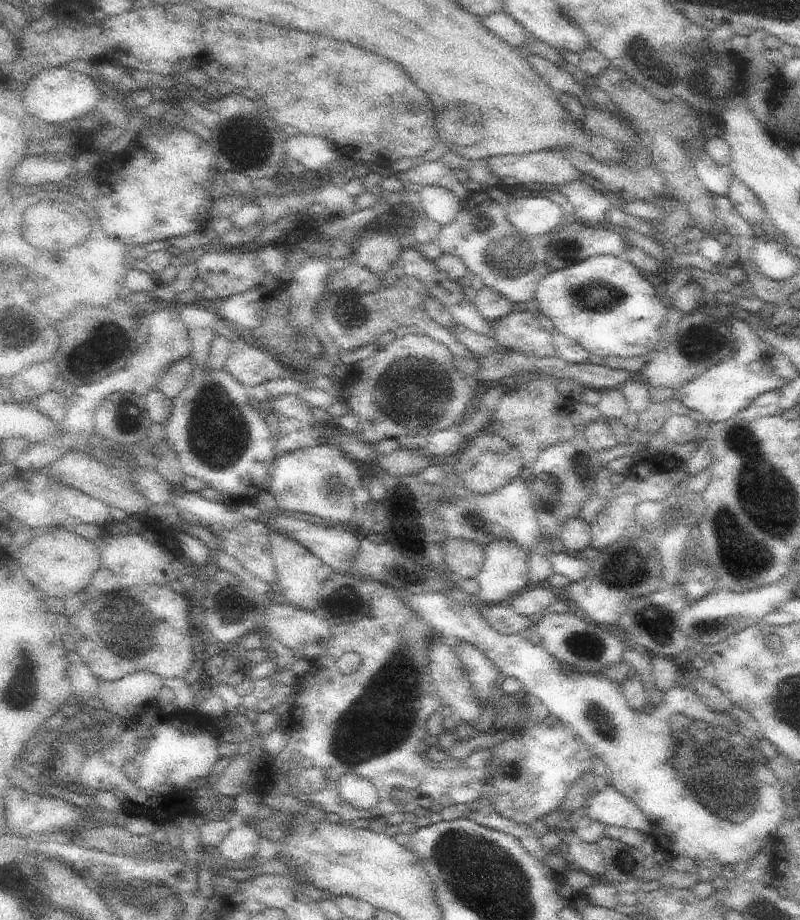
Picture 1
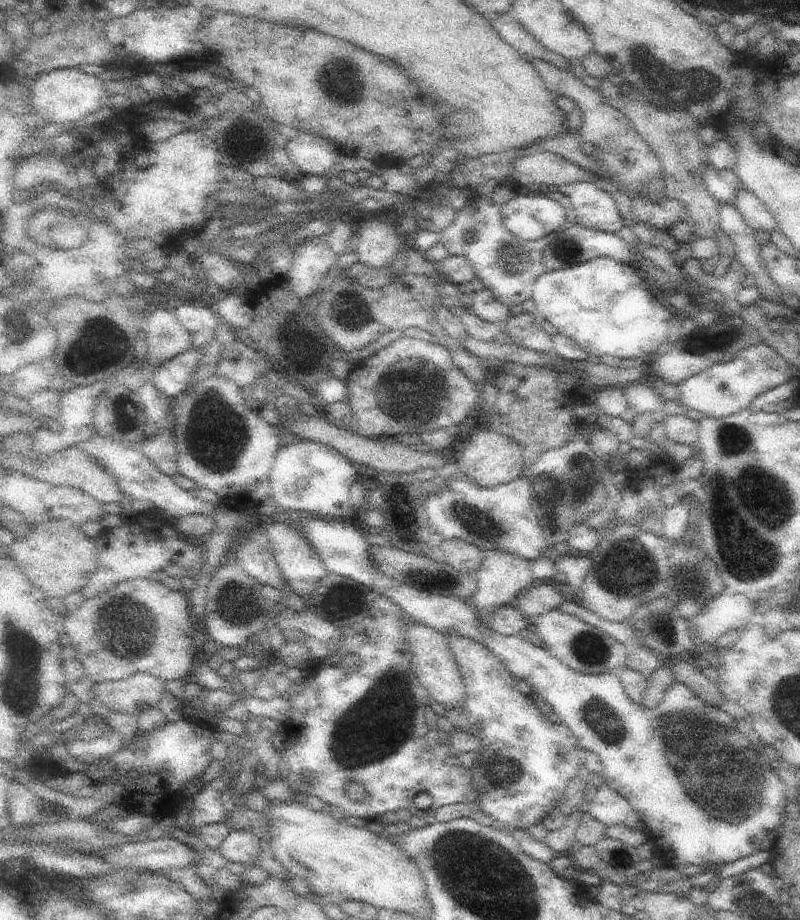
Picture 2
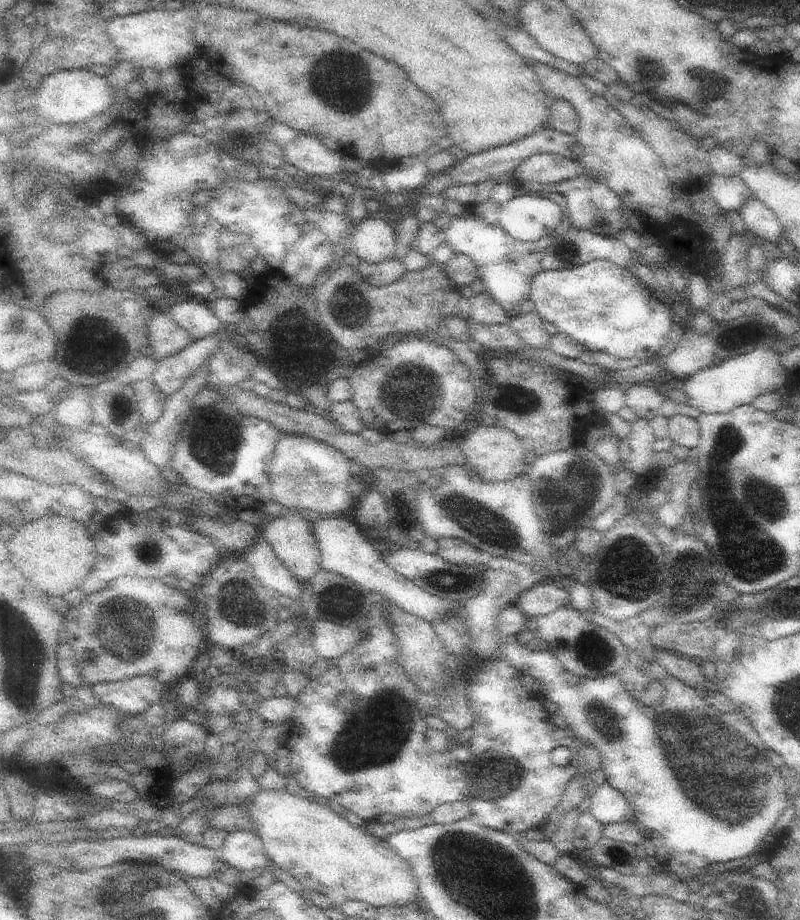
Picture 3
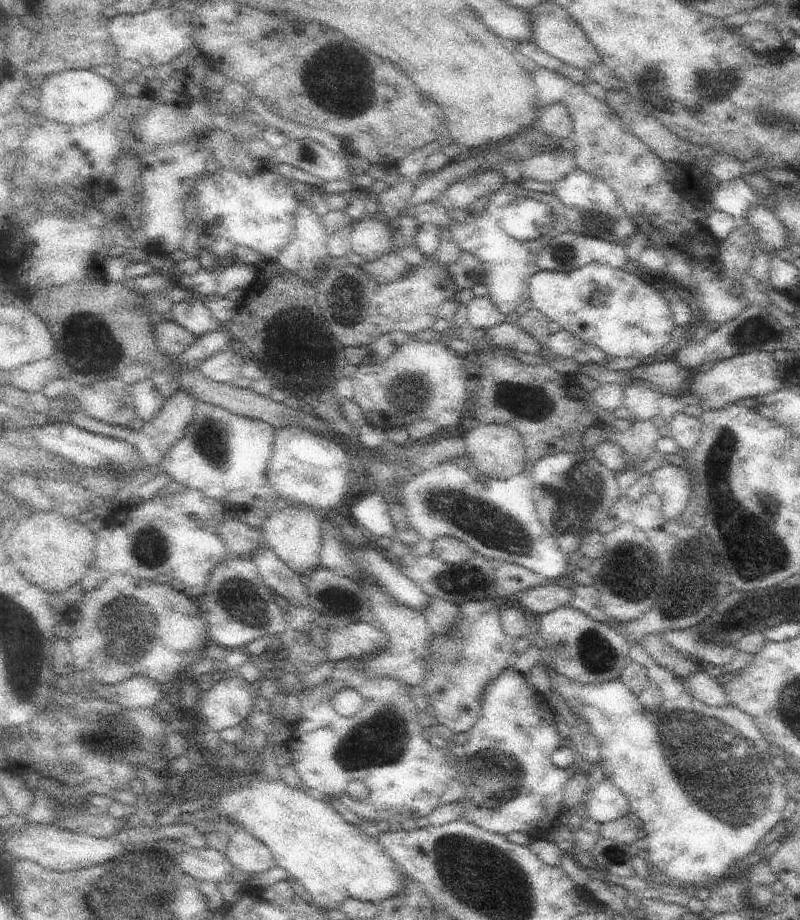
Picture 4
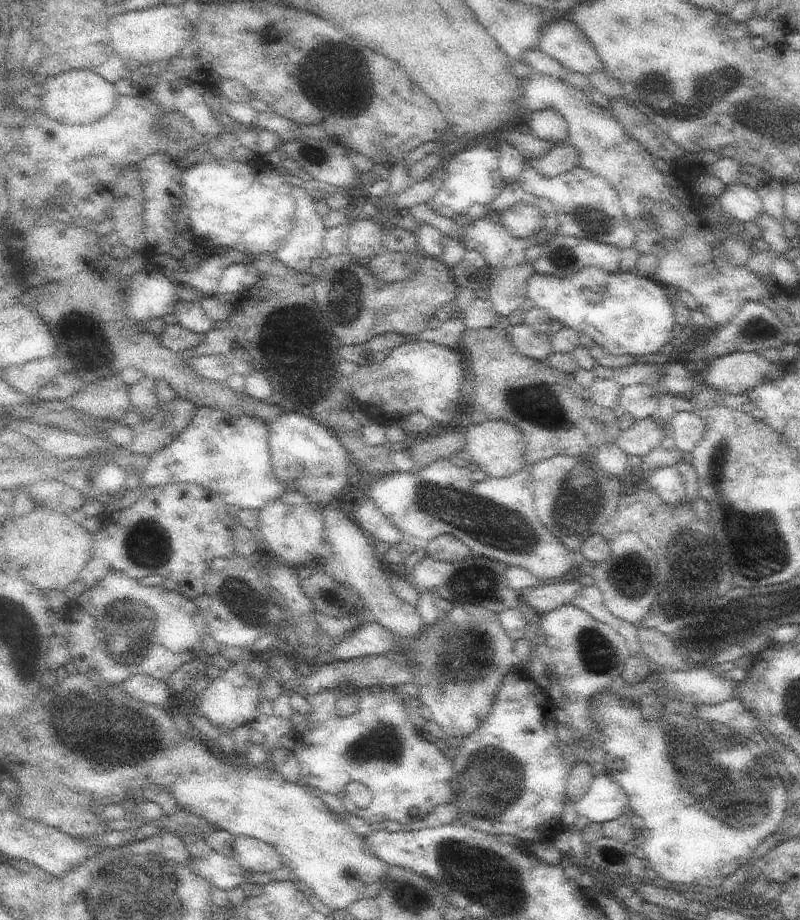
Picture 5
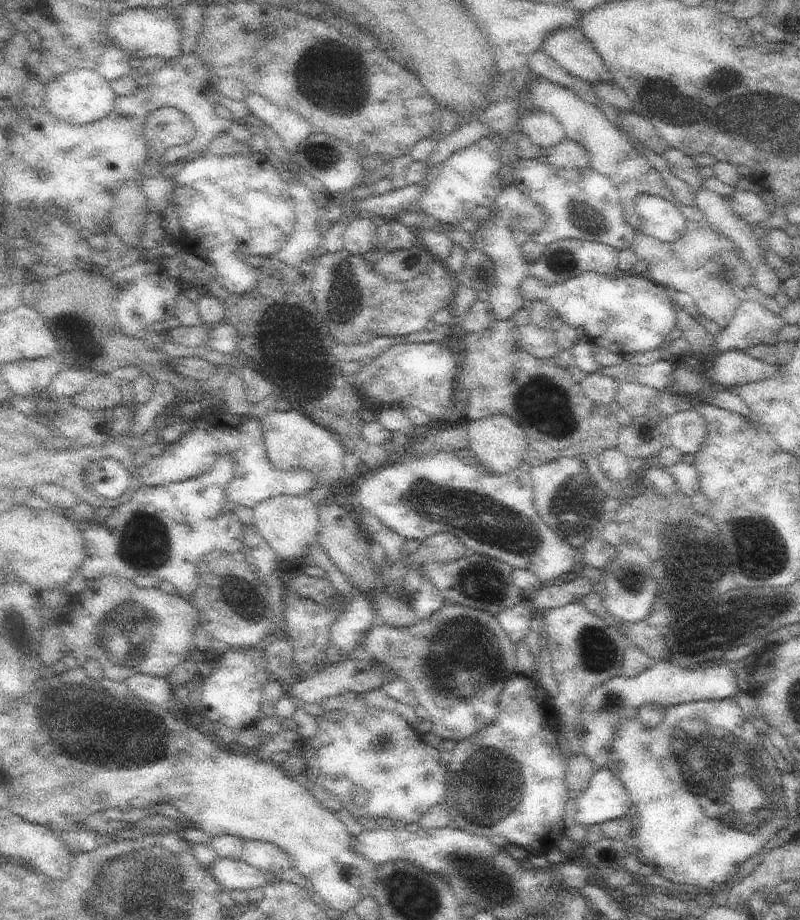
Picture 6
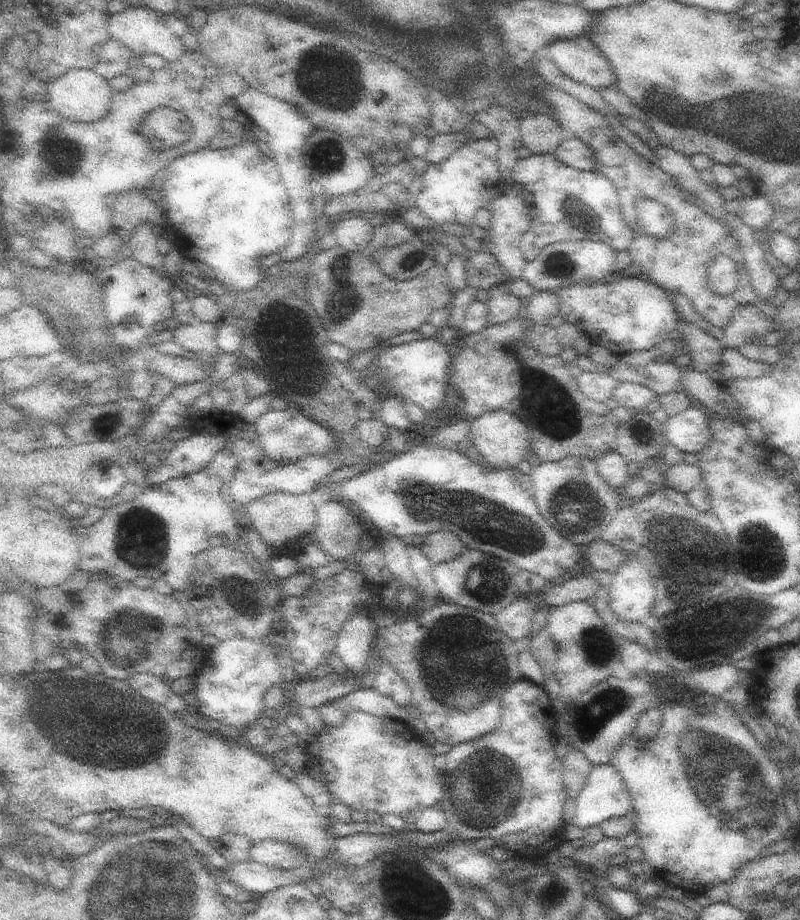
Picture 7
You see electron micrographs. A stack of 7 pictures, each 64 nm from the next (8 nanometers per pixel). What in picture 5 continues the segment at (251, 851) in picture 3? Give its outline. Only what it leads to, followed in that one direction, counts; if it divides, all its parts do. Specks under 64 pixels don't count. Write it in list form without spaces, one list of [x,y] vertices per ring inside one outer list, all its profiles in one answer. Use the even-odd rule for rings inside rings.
[[[234,835],[232,857],[250,873],[272,872],[283,867],[279,853],[272,845],[244,835]]]

